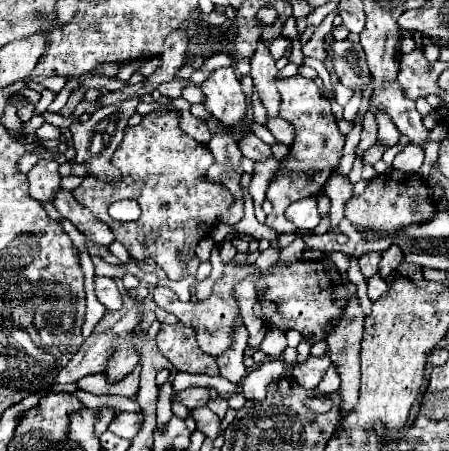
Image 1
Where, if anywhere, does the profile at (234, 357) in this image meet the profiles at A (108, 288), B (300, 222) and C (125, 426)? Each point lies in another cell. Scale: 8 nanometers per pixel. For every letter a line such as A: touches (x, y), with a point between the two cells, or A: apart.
A: apart
B: apart
C: apart

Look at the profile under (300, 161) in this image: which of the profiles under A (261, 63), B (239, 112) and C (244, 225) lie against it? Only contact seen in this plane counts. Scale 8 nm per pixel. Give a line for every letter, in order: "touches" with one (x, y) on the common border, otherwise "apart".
A: touches (280, 97)
B: apart
C: touches (272, 228)

